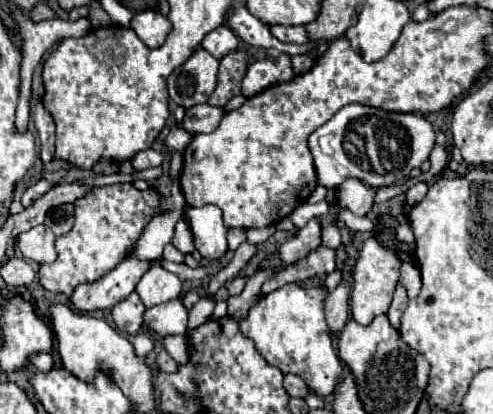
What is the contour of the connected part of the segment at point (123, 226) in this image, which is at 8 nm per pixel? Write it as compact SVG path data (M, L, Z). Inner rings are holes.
M113 184L113 186L95 188L87 196L76 200L73 203L75 223L71 232L63 234L55 240L55 246L57 246L57 252L59 252L57 260L53 264L39 268L39 282L43 284L43 288L49 290L49 292L63 292L63 294L69 296L79 284L95 282L101 276L105 276L107 272L111 272L125 256L131 254L139 234L143 232L147 222L153 218L155 210L159 212L159 198L161 196L155 188L141 192L133 184Z

